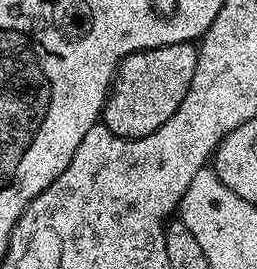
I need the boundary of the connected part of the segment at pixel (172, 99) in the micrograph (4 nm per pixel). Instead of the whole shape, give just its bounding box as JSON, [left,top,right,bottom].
[102,41,196,137]

